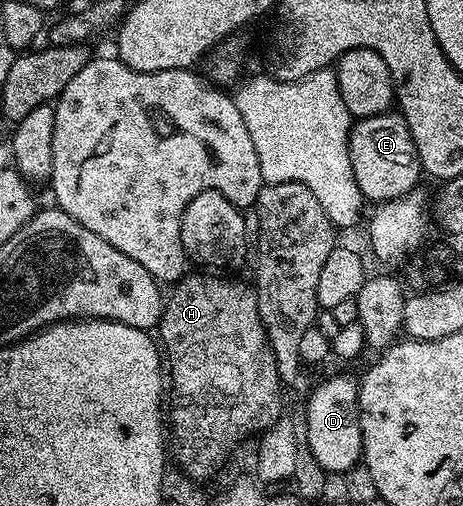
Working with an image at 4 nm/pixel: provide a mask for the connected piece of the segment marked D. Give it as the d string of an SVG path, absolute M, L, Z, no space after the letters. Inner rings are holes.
M340 374L317 384L306 400L308 444L314 458L327 473L343 474L356 466L362 457L362 429L359 422L359 381Z

